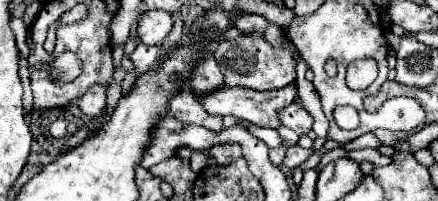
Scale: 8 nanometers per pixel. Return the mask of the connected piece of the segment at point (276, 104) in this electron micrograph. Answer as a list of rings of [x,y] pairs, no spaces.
[[[287,84],[285,88],[279,90],[267,90],[267,92],[255,92],[249,88],[229,88],[229,86],[221,86],[217,92],[209,92],[209,96],[197,96],[197,102],[209,112],[209,114],[217,114],[217,116],[235,116],[235,118],[243,118],[251,124],[257,126],[265,126],[265,128],[279,128],[281,122],[277,118],[277,108],[287,106],[295,100],[297,96],[297,84]]]

